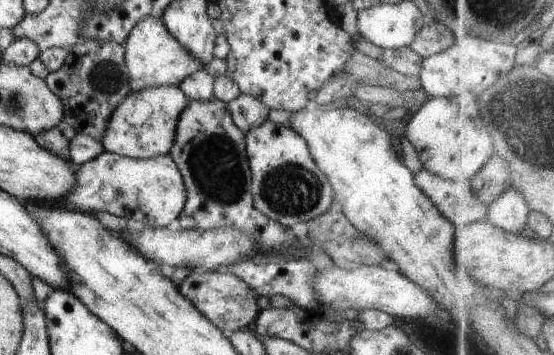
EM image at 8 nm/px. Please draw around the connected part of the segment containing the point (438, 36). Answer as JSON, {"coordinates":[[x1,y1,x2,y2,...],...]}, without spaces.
{"coordinates":[[442,22,424,25,417,33,409,47,422,58,441,53,454,42,455,34]]}

